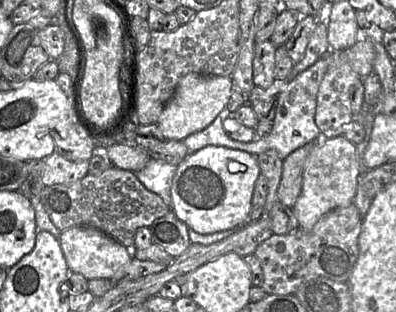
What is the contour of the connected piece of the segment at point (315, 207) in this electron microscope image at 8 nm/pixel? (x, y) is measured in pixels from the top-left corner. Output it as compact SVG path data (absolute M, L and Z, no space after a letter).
M343 135L333 138L319 137L305 161L302 190L291 208L298 229L310 231L325 213L352 203L360 175L362 176L362 162L357 155L355 144Z

